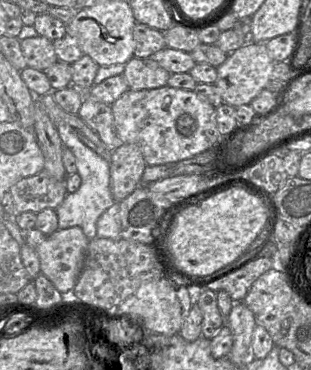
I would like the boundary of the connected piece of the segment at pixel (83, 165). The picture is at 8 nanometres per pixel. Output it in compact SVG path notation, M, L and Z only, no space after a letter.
M66 123L57 124L57 130L63 145L74 153L77 173L81 177L79 189L67 194L64 201L56 208L58 229L64 230L78 226L88 240L92 240L97 237L96 225L99 217L115 203L110 190L110 163L87 147Z

